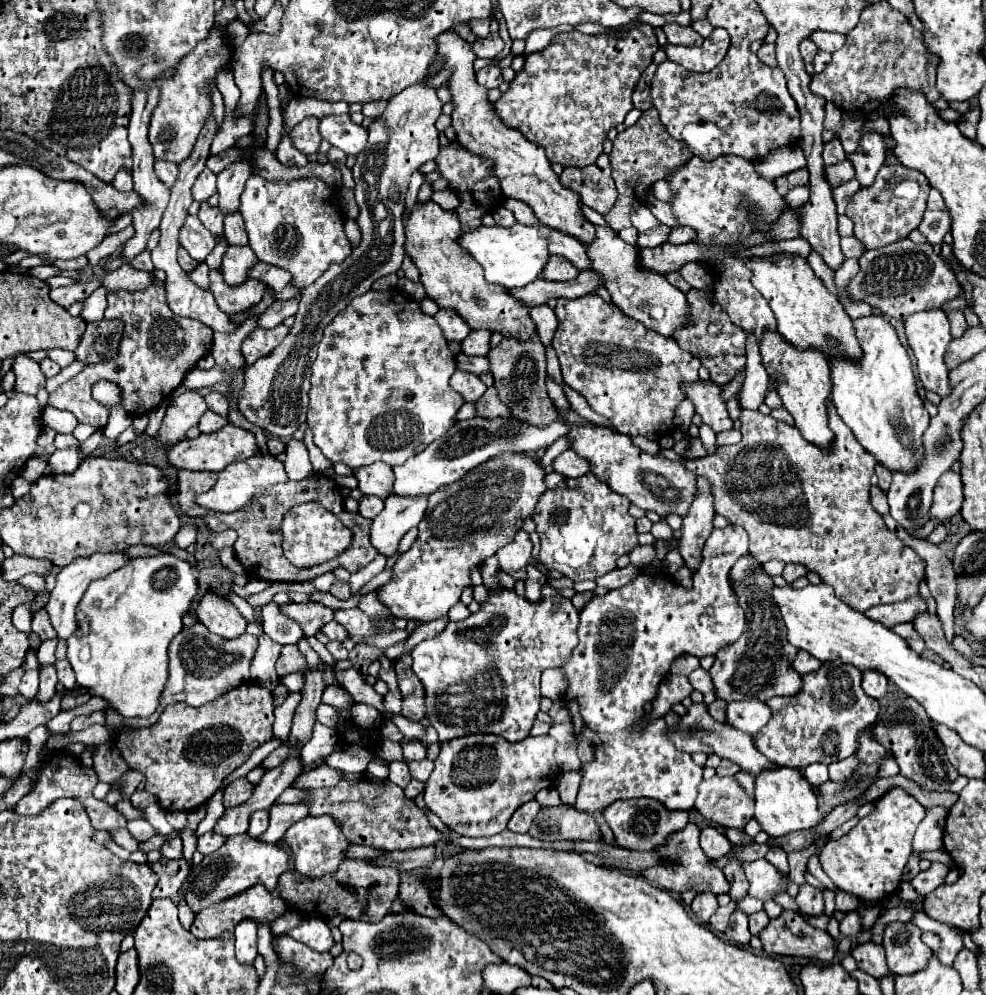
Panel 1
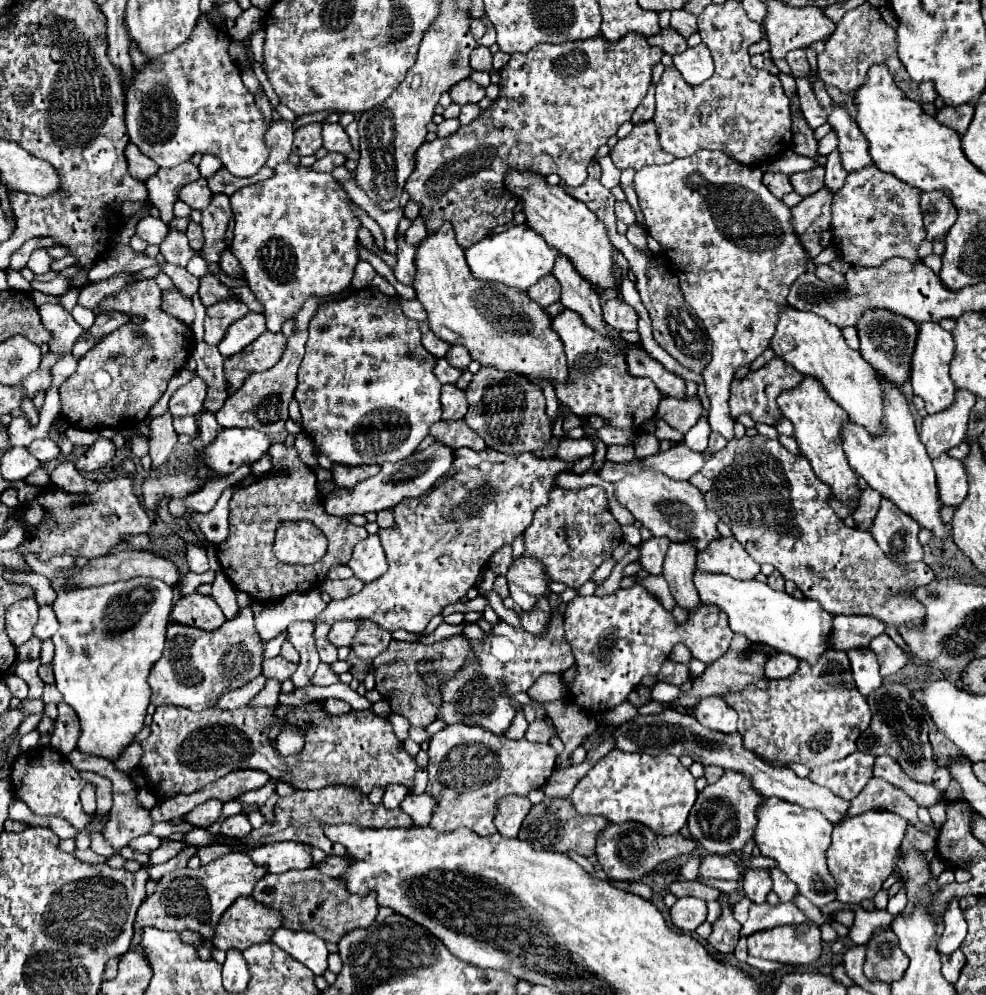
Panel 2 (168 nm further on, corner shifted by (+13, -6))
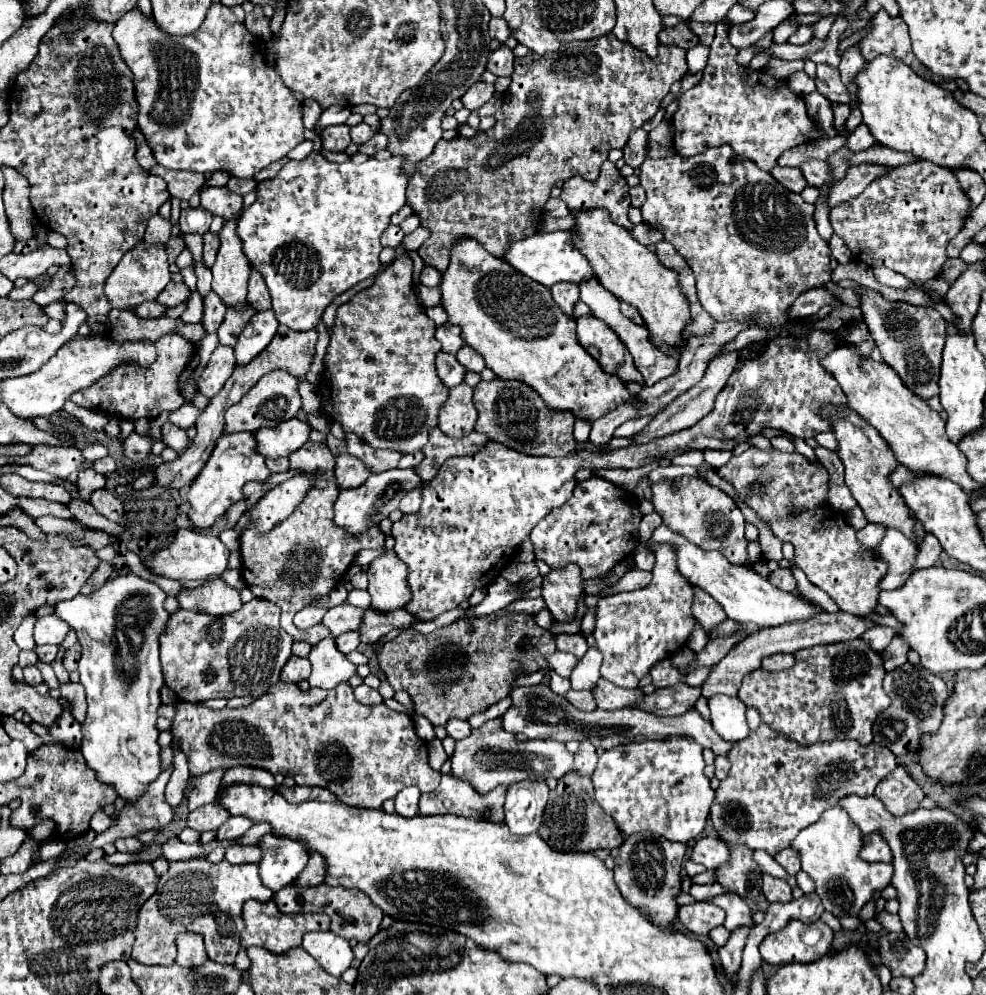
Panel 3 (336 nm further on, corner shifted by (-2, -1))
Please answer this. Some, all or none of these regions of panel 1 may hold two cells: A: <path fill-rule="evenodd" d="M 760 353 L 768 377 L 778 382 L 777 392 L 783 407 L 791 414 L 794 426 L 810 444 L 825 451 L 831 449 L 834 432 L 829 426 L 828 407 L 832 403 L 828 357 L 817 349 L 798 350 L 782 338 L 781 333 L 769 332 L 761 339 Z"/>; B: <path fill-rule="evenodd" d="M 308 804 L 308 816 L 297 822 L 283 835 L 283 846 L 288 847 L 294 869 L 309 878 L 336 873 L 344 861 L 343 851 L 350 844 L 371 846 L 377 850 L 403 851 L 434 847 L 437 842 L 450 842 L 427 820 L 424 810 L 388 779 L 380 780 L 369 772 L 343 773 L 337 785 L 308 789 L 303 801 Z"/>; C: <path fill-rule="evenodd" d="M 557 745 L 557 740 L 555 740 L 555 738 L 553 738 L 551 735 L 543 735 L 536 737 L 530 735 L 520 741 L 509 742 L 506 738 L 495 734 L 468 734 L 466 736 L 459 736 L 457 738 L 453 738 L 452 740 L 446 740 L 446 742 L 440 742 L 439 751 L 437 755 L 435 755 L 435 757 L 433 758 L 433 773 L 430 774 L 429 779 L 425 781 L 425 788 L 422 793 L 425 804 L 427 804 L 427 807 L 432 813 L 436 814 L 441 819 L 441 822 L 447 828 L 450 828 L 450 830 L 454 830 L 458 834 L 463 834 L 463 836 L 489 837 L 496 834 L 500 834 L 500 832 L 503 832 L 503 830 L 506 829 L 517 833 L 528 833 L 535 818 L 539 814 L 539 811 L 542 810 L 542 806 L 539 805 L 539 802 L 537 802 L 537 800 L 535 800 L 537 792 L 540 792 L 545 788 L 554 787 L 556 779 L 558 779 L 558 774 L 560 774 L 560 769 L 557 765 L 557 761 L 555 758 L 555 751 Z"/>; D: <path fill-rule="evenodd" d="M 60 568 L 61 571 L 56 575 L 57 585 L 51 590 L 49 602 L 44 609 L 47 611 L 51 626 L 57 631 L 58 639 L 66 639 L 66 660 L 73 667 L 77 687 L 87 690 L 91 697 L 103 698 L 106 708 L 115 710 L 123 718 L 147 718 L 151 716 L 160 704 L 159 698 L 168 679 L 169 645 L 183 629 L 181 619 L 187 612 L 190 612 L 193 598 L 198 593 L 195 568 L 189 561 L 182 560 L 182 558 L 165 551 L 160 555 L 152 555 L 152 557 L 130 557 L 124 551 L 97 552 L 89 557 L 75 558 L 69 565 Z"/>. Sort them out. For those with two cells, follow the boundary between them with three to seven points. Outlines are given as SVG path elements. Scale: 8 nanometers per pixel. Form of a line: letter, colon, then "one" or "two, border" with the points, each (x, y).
A: one
B: two, border (308, 815), (330, 815), (350, 843)
C: two, border (534, 799), (525, 801), (510, 816), (507, 822), (508, 828)
D: two, border (130, 557), (118, 569), (95, 579), (86, 588), (75, 608), (76, 630), (65, 638)

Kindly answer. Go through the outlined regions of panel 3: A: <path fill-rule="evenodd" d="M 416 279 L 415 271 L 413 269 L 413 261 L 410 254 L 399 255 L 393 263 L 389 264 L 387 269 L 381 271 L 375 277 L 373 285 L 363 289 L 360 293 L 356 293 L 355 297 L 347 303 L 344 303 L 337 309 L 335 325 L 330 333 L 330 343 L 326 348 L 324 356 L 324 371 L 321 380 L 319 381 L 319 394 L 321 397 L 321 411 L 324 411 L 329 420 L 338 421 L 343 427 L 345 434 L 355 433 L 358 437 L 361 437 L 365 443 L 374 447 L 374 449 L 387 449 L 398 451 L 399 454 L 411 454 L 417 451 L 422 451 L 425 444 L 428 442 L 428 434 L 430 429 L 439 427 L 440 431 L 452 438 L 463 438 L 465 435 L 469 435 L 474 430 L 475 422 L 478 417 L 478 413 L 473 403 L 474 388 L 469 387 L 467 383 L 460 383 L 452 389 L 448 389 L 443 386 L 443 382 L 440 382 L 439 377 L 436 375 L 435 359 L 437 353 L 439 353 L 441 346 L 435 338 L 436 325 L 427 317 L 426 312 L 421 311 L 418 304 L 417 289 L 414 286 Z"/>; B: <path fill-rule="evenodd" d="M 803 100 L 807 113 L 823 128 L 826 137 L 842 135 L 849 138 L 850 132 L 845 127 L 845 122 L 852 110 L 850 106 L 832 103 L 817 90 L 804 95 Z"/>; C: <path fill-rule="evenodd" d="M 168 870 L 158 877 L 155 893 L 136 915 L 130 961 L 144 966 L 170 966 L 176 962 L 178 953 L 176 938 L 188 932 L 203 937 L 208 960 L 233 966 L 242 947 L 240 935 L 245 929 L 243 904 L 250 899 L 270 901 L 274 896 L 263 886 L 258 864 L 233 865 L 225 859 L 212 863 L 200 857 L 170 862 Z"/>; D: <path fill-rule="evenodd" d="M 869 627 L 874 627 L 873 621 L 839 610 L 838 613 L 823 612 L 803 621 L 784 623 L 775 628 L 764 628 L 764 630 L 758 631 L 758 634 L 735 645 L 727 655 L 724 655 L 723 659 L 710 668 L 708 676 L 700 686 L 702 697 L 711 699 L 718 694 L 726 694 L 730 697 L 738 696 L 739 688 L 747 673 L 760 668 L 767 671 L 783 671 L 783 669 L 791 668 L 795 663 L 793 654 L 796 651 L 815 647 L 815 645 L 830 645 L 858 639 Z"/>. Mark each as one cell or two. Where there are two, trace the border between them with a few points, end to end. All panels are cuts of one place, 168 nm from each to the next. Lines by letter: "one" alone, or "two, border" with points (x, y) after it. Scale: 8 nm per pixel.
A: two, border (450, 390), (444, 403), (439, 408), (437, 416), (438, 426)
B: two, border (832, 103), (832, 127), (836, 134)
C: one
D: two, border (792, 654), (789, 652), (779, 652), (765, 656), (760, 661), (761, 667)

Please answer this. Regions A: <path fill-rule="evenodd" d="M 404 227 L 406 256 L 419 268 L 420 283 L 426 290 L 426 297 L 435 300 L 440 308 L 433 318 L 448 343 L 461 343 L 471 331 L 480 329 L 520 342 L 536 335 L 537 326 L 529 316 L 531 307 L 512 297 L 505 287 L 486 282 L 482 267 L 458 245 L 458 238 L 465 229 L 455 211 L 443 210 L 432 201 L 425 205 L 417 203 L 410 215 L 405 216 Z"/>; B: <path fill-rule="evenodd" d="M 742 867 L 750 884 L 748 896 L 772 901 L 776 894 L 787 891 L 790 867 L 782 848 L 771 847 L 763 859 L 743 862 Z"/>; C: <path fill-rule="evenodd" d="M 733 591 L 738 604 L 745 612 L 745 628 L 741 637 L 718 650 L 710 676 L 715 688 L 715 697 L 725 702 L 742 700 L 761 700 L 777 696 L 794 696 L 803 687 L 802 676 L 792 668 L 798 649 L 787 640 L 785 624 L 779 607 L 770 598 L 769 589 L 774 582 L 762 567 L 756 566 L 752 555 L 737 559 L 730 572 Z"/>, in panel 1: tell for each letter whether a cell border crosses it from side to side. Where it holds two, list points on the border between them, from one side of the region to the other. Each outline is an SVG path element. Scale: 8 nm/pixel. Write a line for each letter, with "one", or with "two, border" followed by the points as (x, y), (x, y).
A: two, border (440, 309), (452, 309), (472, 330)
B: two, border (764, 858), (781, 873), (787, 875)
C: one

